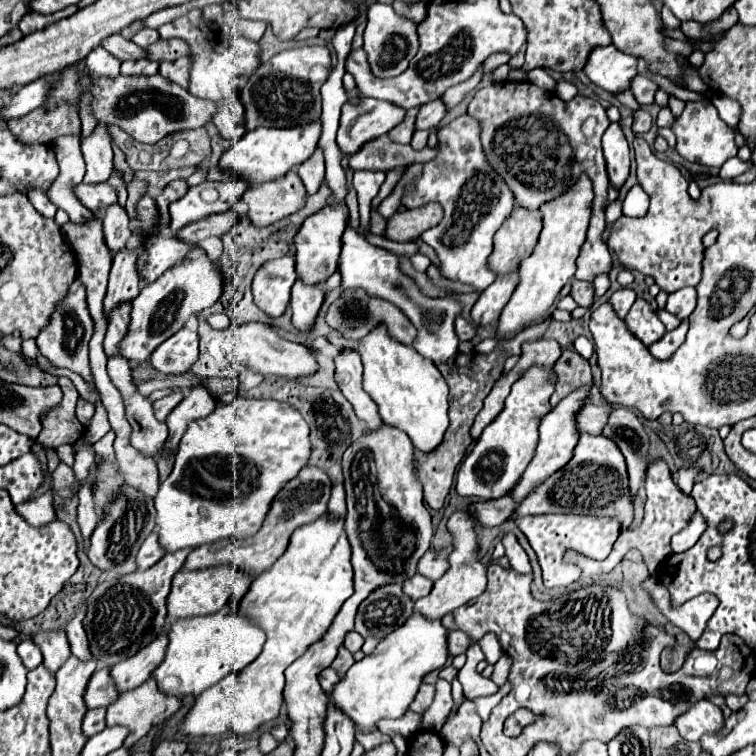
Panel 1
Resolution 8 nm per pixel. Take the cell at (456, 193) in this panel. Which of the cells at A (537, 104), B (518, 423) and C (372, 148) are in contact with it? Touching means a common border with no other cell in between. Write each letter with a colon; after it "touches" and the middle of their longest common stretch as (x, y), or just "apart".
A: touches (487, 160)
B: apart
C: touches (435, 156)

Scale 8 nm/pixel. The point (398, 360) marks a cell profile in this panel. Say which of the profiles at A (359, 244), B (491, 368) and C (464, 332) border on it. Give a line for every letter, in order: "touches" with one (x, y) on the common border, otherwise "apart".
A: touches (423, 355)
B: touches (435, 446)
C: apart

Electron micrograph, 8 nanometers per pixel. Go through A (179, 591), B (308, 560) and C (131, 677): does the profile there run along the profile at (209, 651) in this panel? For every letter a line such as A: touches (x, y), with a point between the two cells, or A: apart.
A: touches (201, 616)
B: touches (259, 627)
C: touches (163, 656)

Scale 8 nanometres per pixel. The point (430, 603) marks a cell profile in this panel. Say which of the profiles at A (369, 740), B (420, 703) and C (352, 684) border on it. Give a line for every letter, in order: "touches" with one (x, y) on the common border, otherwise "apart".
A: apart
B: apart
C: touches (426, 618)

